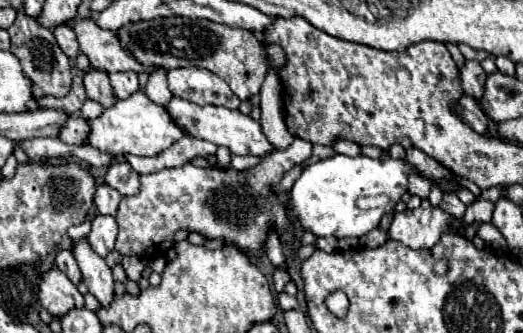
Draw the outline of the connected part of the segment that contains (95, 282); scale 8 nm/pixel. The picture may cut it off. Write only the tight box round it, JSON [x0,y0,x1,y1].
[74,240,114,308]

